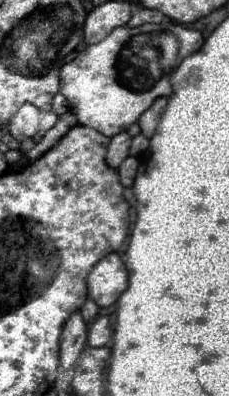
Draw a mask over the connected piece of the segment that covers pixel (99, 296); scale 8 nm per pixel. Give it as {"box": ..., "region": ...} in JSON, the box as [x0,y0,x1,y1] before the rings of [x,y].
{"box":[89,253,129,307],"region":[[[107,253],[89,273],[89,295],[99,307],[113,305],[127,289],[129,273],[117,253]]]}

